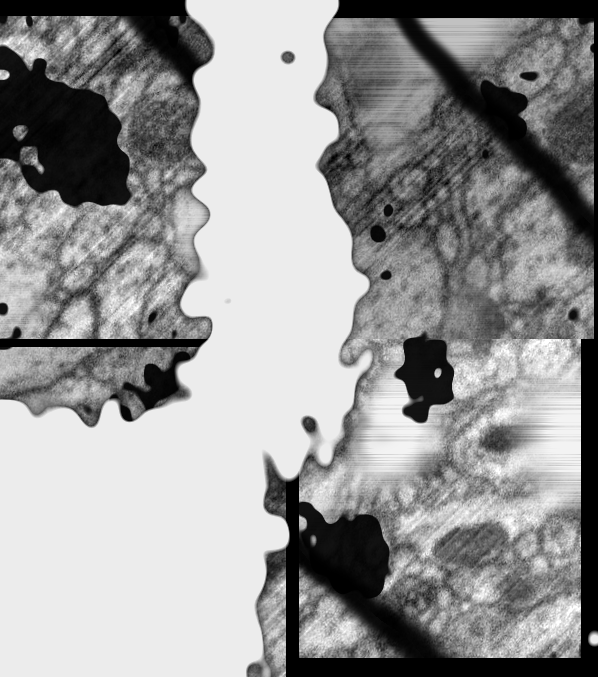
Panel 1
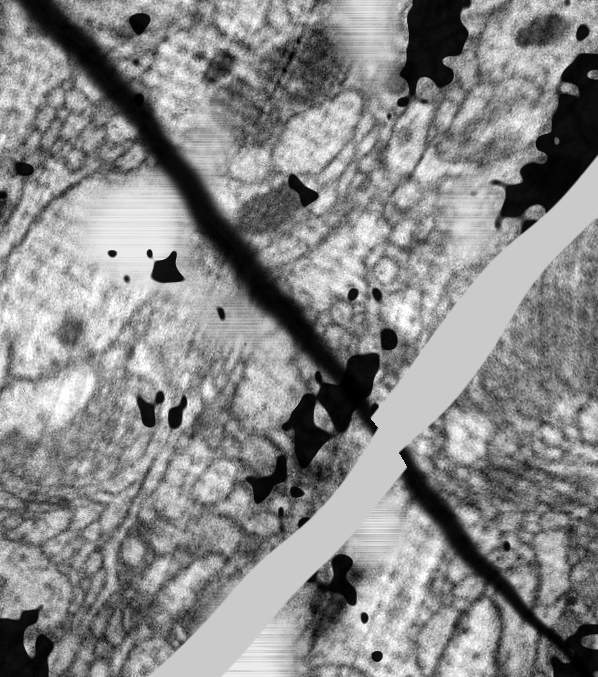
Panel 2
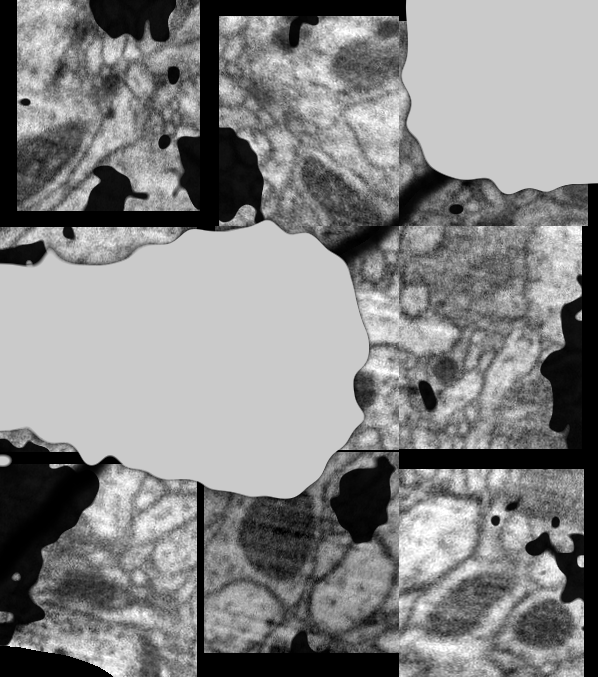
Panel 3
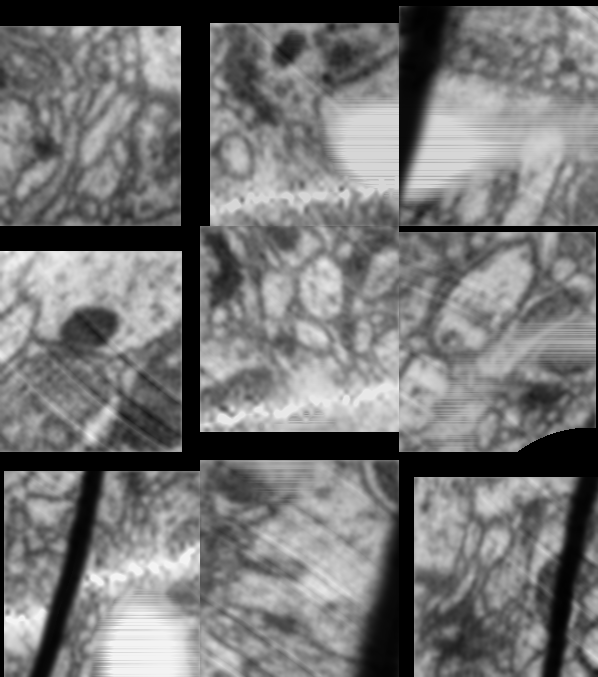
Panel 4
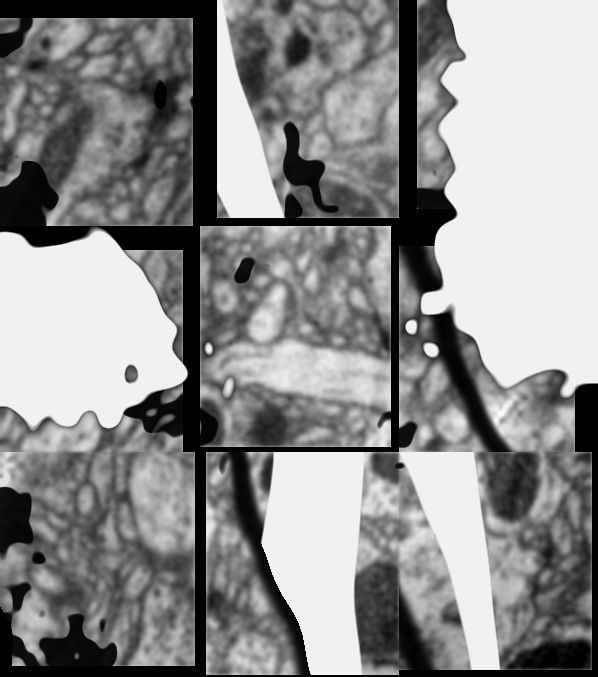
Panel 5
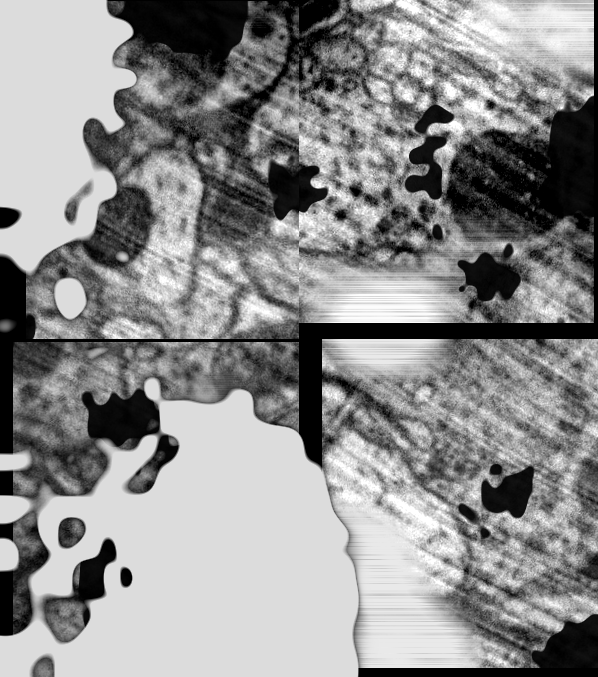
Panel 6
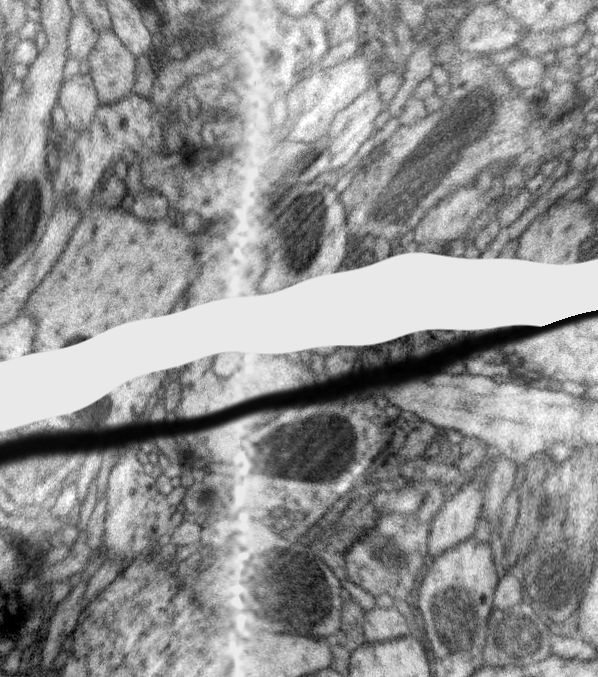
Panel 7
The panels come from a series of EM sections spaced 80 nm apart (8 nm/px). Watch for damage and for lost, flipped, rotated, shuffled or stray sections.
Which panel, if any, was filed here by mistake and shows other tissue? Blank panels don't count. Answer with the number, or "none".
6

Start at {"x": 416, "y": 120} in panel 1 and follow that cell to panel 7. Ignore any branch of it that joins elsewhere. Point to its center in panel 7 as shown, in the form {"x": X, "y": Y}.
{"x": 112, "y": 69}

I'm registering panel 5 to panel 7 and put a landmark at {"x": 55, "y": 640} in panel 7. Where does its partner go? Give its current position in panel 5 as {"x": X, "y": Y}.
{"x": 119, "y": 615}

